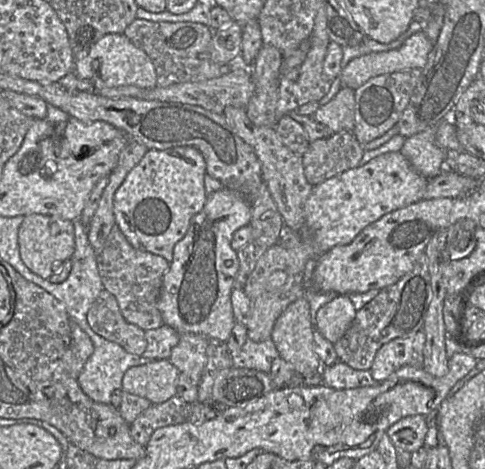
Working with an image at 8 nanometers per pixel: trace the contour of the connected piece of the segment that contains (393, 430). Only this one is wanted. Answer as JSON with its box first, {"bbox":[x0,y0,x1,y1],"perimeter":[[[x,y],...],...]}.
{"bbox":[386,415,427,453],"perimeter":[[[412,415],[394,423],[386,433],[397,450],[413,453],[424,446],[427,430],[425,416]]]}

